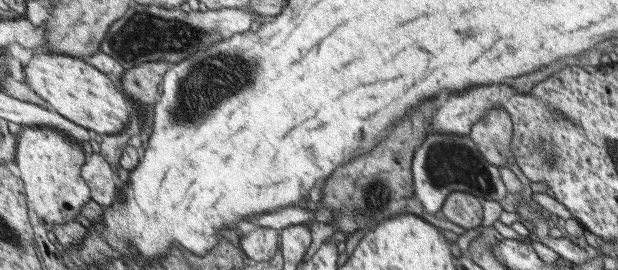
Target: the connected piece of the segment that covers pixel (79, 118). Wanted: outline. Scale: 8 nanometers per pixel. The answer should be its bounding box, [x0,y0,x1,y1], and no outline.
[24,51,134,136]

